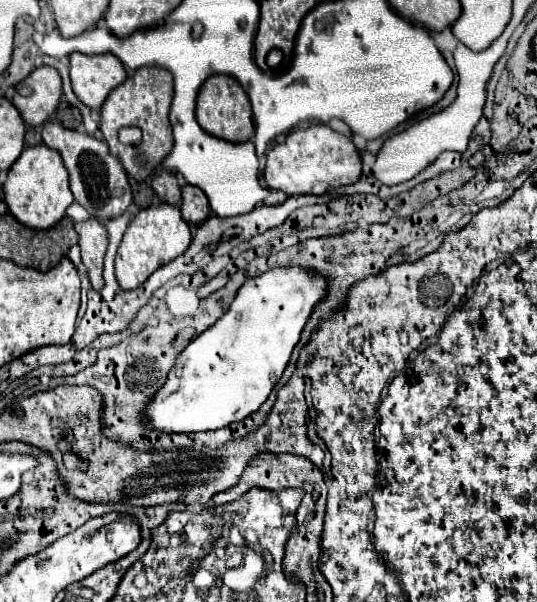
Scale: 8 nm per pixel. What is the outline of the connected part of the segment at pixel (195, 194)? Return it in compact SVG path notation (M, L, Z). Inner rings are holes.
M185 185L185 187L181 187L181 191L183 191L183 199L181 199L183 219L189 223L205 221L205 217L209 217L209 213L211 213L205 193L193 185Z

